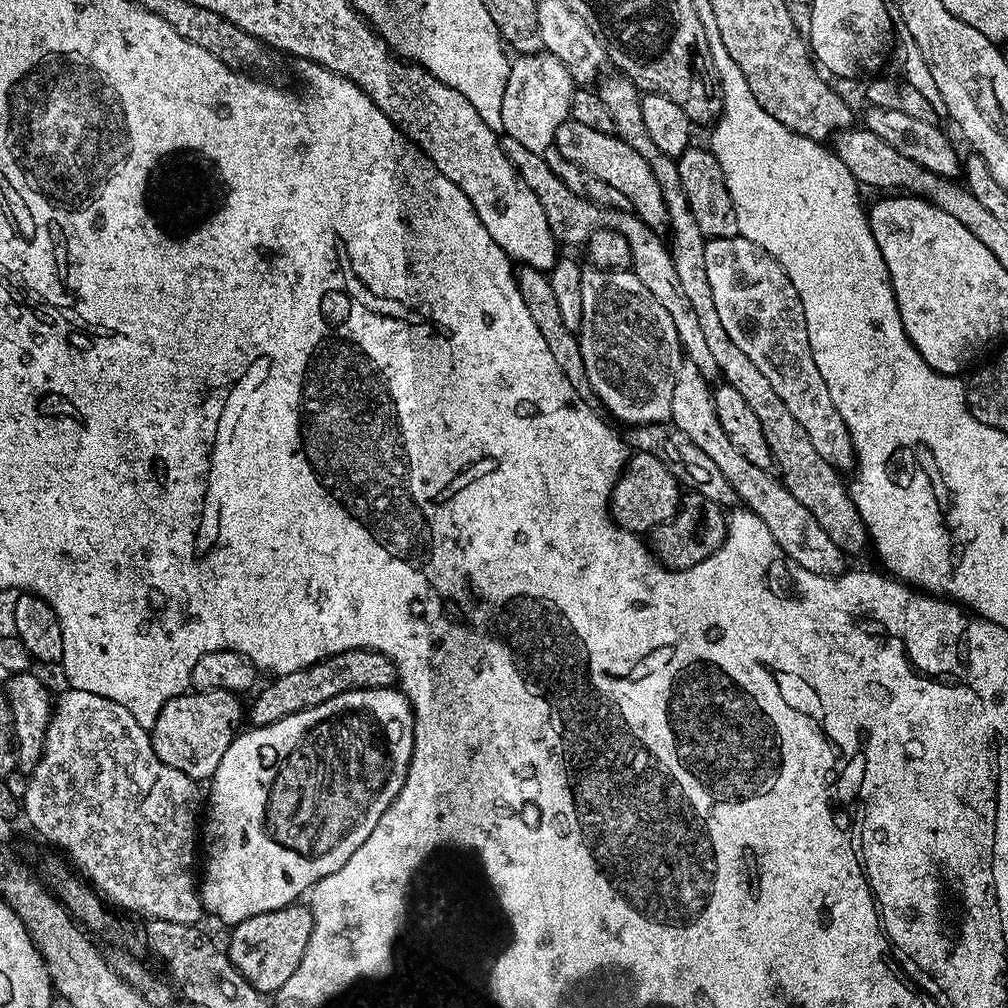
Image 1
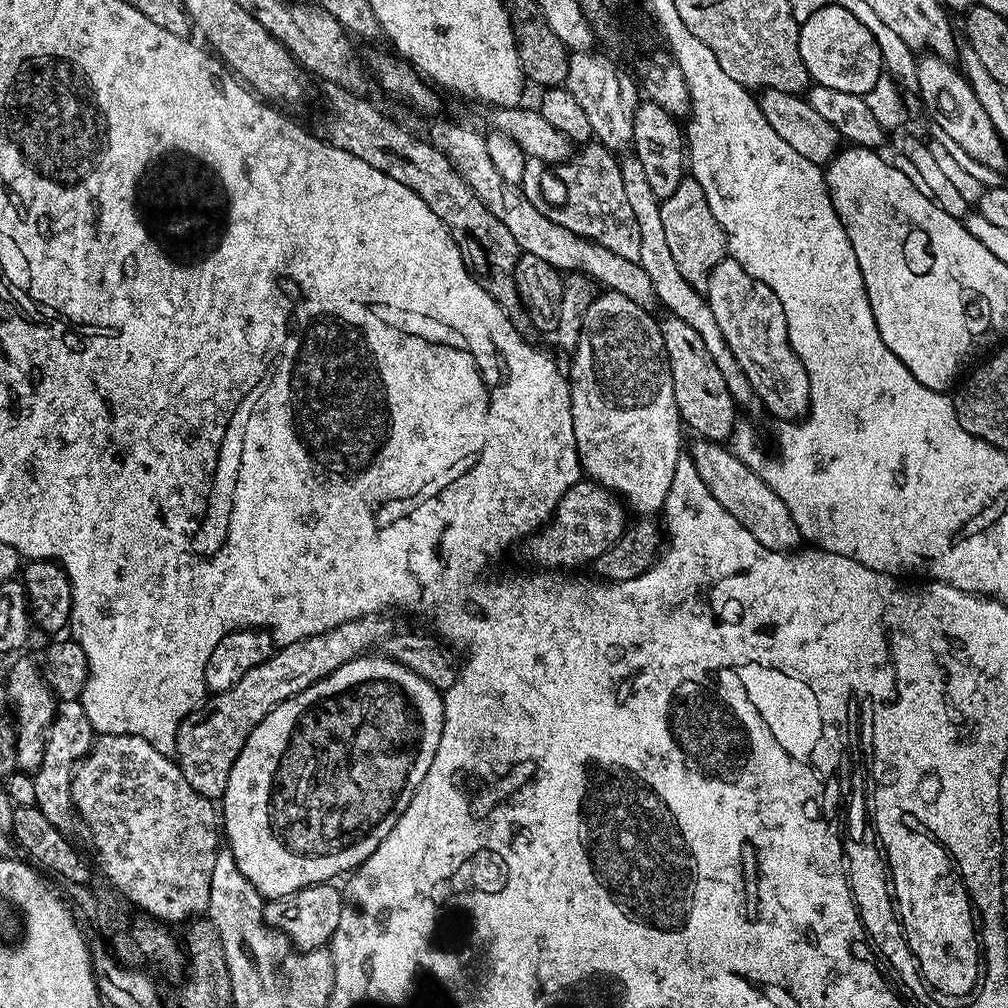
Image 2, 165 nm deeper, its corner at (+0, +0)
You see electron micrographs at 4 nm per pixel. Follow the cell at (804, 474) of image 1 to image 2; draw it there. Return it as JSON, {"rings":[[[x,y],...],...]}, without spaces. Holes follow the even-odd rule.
{"rings":[[[628,154],[623,157],[620,165],[622,174],[622,186],[626,190],[626,198],[630,202],[630,210],[634,210],[634,222],[638,222],[638,234],[640,235],[640,245],[638,254],[640,255],[639,263],[642,270],[650,277],[650,282],[654,286],[654,294],[657,301],[662,305],[665,304],[671,315],[682,318],[686,326],[692,327],[702,338],[702,346],[714,358],[714,366],[718,366],[718,371],[722,373],[722,378],[726,378],[726,386],[734,398],[737,409],[741,413],[749,412],[750,415],[756,416],[762,412],[760,396],[756,392],[756,387],[750,382],[750,378],[740,369],[722,330],[718,330],[718,318],[714,318],[714,310],[710,310],[705,293],[701,289],[695,288],[678,270],[678,262],[674,262],[674,254],[670,254],[670,245],[666,243],[666,230],[662,226],[662,210],[660,209],[662,201],[654,196],[653,190],[646,182],[645,171],[636,160],[635,156]]]}

